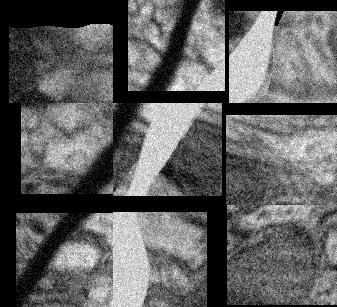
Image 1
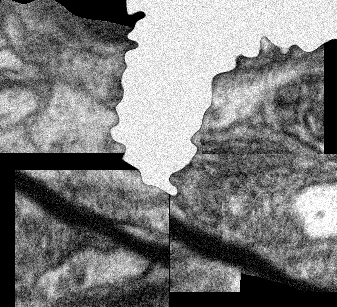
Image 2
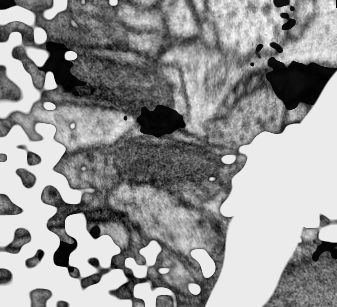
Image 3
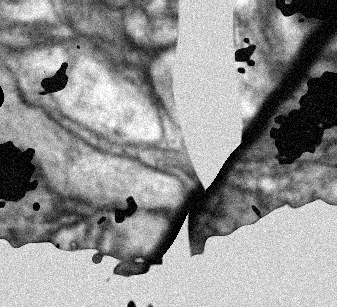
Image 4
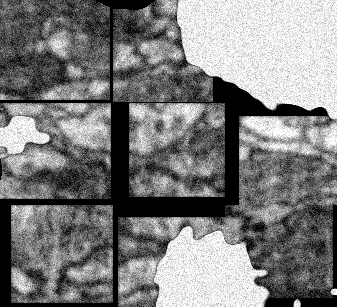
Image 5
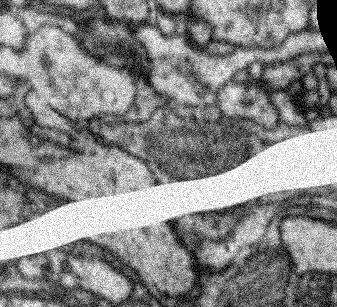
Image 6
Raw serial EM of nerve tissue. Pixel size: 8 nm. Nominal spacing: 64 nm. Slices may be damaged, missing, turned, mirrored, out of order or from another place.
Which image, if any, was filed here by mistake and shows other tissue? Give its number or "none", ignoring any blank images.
none

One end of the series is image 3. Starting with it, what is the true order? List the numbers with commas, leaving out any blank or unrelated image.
3, 1, 5, 6, 4, 2

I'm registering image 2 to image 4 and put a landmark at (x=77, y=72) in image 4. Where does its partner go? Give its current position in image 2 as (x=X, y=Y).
(x=54, y=109)

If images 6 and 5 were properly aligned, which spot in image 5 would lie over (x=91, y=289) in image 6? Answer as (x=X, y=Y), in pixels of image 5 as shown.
(x=140, y=288)

